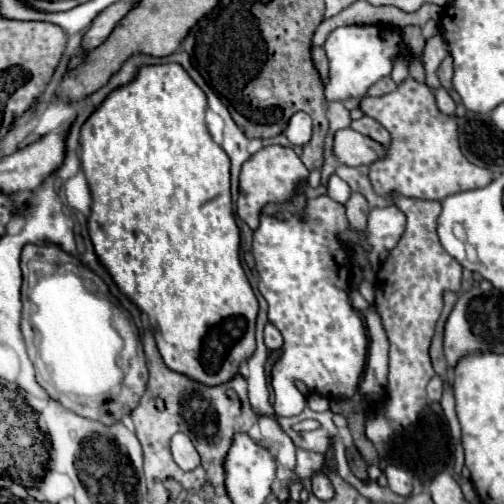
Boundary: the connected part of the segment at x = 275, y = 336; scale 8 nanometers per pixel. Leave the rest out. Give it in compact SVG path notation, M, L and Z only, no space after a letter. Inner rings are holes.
M270 322L264 328L264 342L268 350L278 350L282 346L282 334Z

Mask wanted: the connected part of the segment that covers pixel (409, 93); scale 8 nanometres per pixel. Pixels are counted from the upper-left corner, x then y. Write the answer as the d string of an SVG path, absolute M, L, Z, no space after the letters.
M406 78L404 84L400 84L396 92L384 94L380 98L368 98L368 96L362 98L360 110L366 116L378 120L392 136L386 158L370 164L370 182L372 182L372 188L378 196L386 198L390 194L390 190L396 190L400 196L406 196L406 198L444 200L450 194L464 192L464 190L474 190L474 188L480 188L480 186L486 186L488 182L492 182L492 174L488 170L484 170L480 166L472 166L464 158L464 154L460 152L454 116L448 116L448 114L440 112L440 108L436 106L434 92L426 84L416 82L414 78Z

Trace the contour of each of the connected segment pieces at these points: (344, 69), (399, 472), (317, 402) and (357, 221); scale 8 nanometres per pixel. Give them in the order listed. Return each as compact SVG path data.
M354 24L336 28L324 44L330 62L330 82L326 86L326 98L346 100L350 96L364 96L366 90L380 78L392 74L394 60L400 58L406 48L408 46L402 38L400 28L390 24Z
M386 466L384 470L386 478L388 478L388 486L394 494L398 496L410 496L412 492L412 476L404 470L404 468L398 468L398 466Z
M310 394L310 396L308 396L308 408L316 410L316 412L324 412L324 410L330 408L330 404L328 404L328 400L326 400L324 396L320 396L320 394Z
M354 192L344 206L346 206L346 216L348 216L348 222L350 222L350 228L354 232L362 234L366 230L366 222L368 222L368 214L370 214L368 202L364 200L362 194Z

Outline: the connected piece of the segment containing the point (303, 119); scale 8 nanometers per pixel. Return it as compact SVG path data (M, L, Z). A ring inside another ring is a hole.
M296 112L290 118L284 134L290 140L290 144L294 144L294 146L306 146L310 142L310 138L312 138L312 120L304 112Z

